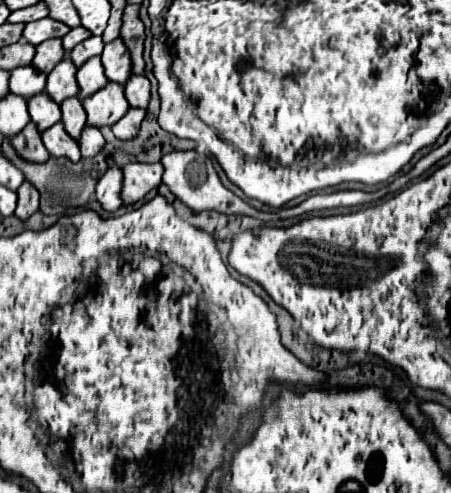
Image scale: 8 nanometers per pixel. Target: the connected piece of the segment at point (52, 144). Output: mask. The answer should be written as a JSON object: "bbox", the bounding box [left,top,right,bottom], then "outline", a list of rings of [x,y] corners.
{"bbox":[42,122,82,162],"outline":[[[62,122],[42,132],[42,142],[54,158],[64,156],[64,158],[70,158],[72,162],[78,162],[82,158],[78,142],[72,136],[66,136],[66,128],[62,128]]]}

